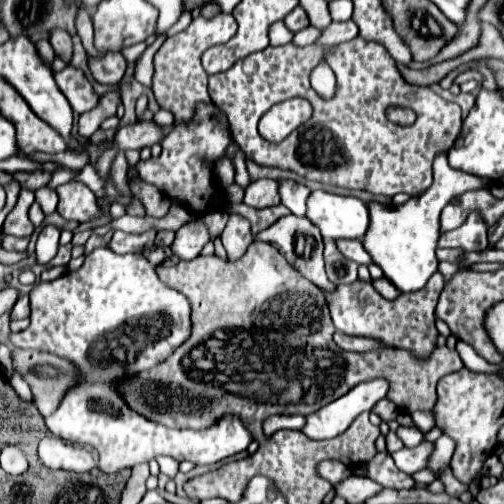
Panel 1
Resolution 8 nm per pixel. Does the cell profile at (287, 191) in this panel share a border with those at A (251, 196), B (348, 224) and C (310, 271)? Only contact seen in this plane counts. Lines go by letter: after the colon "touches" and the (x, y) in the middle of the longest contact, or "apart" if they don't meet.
A: touches (277, 191)
B: touches (306, 204)
C: touches (297, 215)

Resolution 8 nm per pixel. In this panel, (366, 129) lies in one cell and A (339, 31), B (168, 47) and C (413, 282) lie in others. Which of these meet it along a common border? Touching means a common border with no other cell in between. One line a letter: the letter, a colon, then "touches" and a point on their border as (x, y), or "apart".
A: touches (336, 44)
B: touches (207, 89)
C: touches (433, 173)

